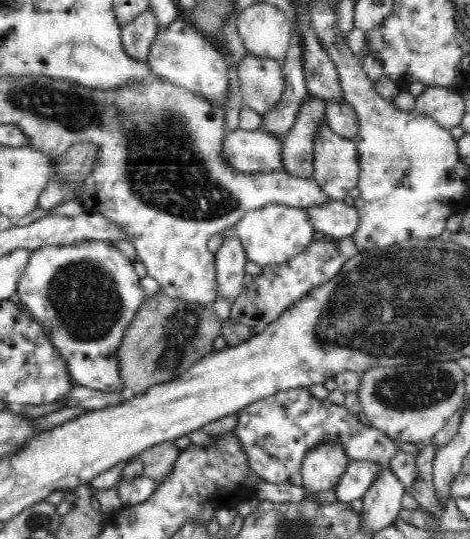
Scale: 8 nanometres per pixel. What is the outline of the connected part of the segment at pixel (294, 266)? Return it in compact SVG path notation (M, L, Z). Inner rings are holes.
M329 239L313 241L287 264L262 268L258 277L246 275L241 296L232 302L230 318L239 324L244 324L246 328L257 331L251 334L261 334L267 325L273 324L287 310L295 308L295 304L305 296L309 296L315 288L321 288L323 284L335 280L341 274L344 261L339 248ZM255 289L257 292L254 292Z

